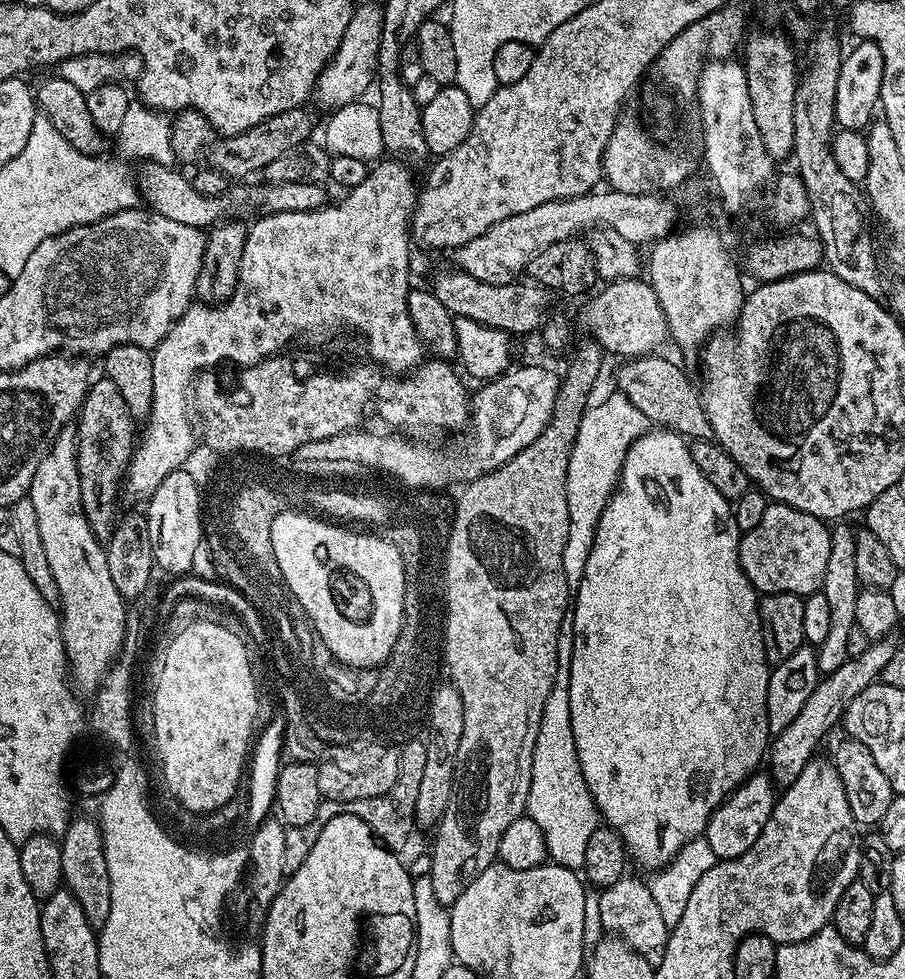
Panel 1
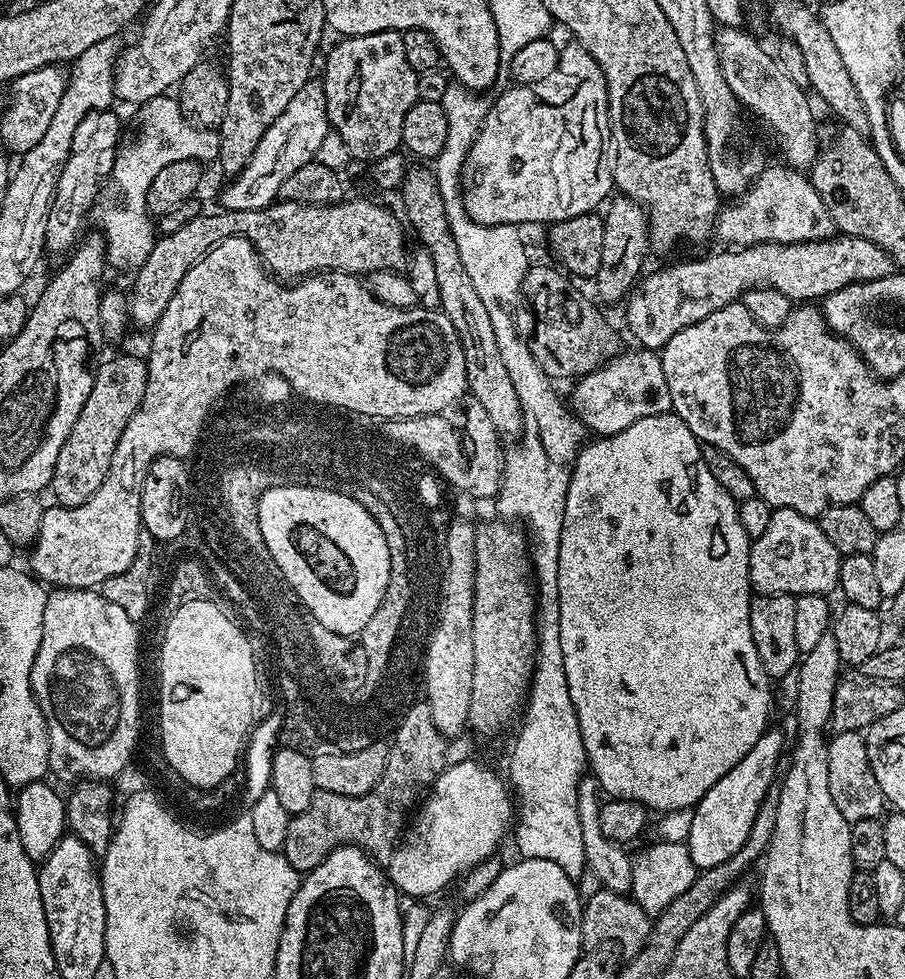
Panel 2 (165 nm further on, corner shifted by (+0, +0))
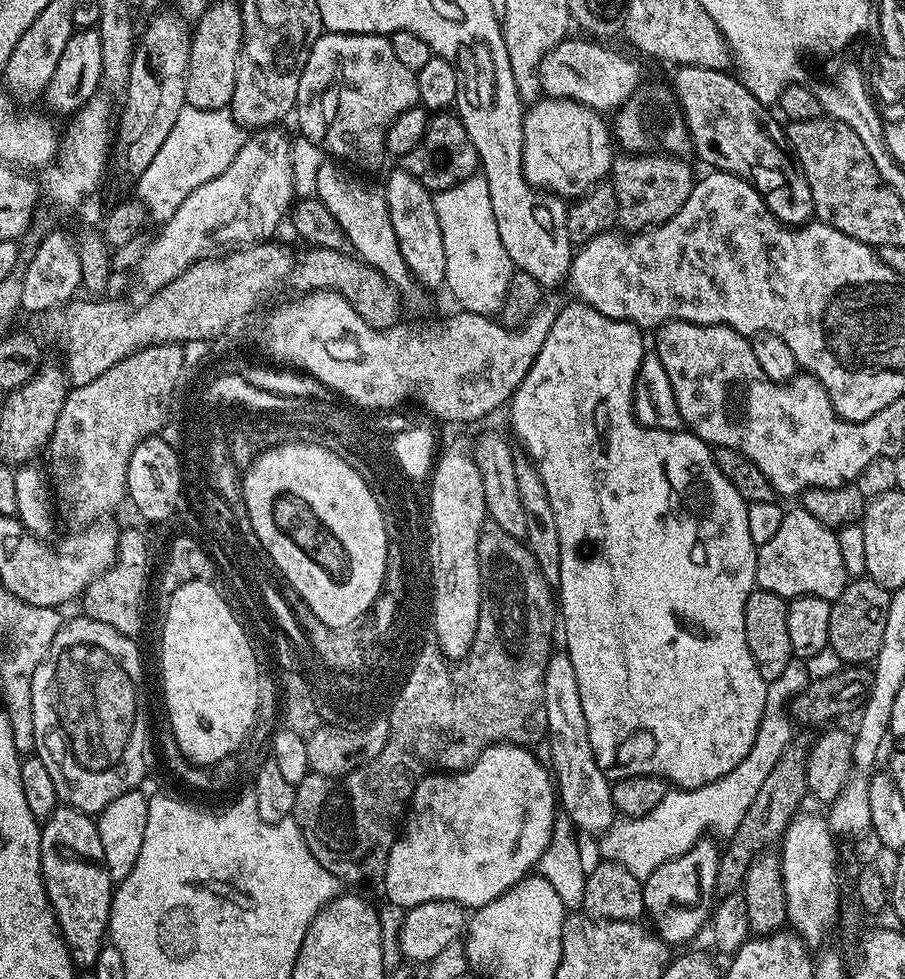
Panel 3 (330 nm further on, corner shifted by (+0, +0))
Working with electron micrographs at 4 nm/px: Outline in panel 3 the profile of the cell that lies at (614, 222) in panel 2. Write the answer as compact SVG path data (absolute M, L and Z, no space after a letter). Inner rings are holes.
M637 152L616 154L612 157L610 183L618 194L618 224L621 229L635 234L666 222L690 198L694 175L692 168L676 154L667 152Z

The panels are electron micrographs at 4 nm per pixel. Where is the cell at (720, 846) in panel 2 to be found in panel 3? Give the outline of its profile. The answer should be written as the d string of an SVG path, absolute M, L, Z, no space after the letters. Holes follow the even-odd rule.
M703 838L689 852L658 866L649 877L642 881L644 886L644 910L650 917L655 931L669 946L684 944L700 931L705 931L717 895L716 879L720 865L721 849L716 849L712 838Z

